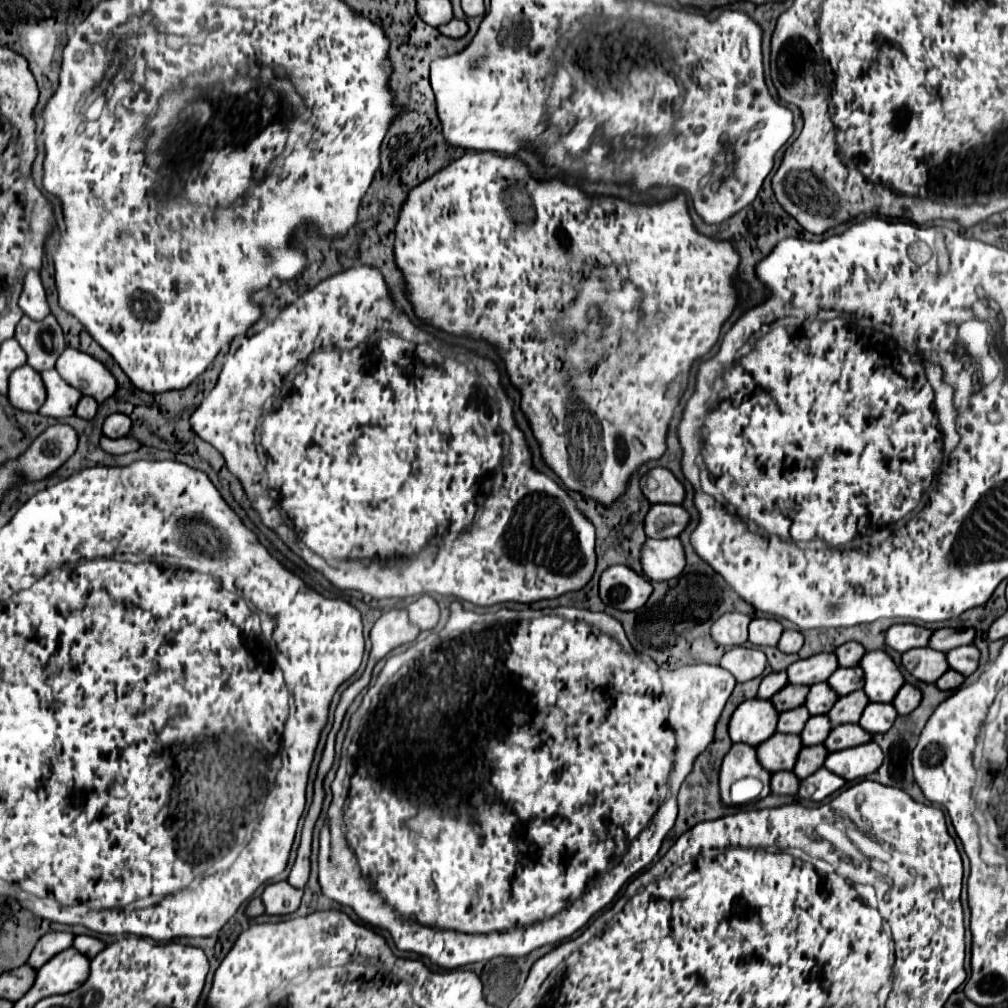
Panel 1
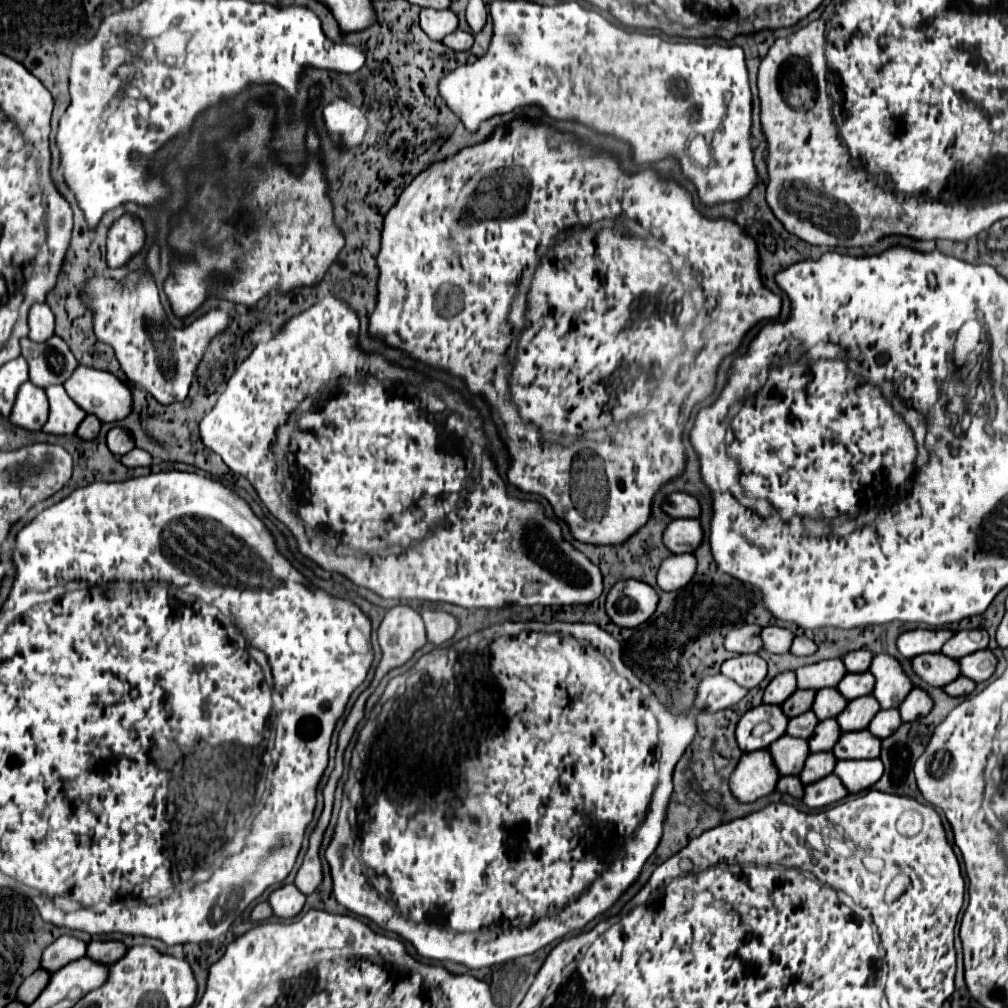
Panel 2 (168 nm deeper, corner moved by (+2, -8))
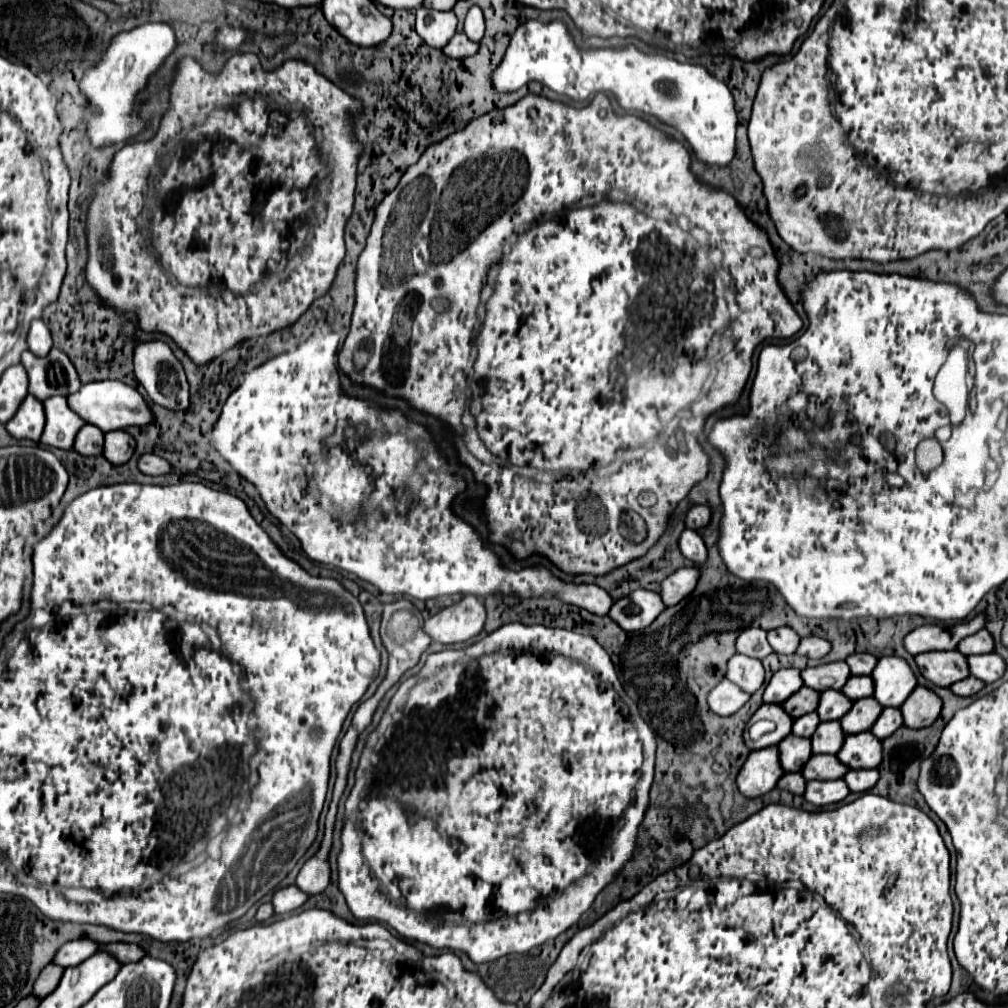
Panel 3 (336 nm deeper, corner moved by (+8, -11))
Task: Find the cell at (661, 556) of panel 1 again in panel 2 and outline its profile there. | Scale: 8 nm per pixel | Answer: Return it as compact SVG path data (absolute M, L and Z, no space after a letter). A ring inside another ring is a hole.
M675 554L663 560L659 572L657 572L657 584L661 590L679 590L689 584L691 576L695 574L697 560L693 554Z

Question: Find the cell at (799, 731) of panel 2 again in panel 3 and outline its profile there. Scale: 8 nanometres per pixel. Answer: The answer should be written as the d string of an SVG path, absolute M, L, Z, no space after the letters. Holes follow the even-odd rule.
M813 711L813 713L807 713L807 715L793 721L793 731L791 733L797 735L797 737L811 737L815 733L817 725L819 725L819 717Z

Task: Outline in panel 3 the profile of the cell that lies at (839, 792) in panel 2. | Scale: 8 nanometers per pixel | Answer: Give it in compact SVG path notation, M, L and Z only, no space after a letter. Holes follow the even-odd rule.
M833 779L833 781L809 781L805 789L805 801L823 807L831 803L839 803L849 795L849 789L843 779Z

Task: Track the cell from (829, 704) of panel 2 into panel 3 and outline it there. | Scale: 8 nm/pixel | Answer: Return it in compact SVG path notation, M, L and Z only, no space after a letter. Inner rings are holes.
M823 691L817 713L821 721L833 721L833 719L841 719L851 705L853 701L847 699L841 691Z

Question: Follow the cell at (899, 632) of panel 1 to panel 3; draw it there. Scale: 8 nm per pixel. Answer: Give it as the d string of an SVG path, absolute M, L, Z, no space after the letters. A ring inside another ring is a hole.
M977 615L971 621L949 625L949 627L921 625L903 639L903 645L911 655L929 653L929 651L949 651L949 649L955 649L963 637L973 635L983 625L985 625L983 615Z

